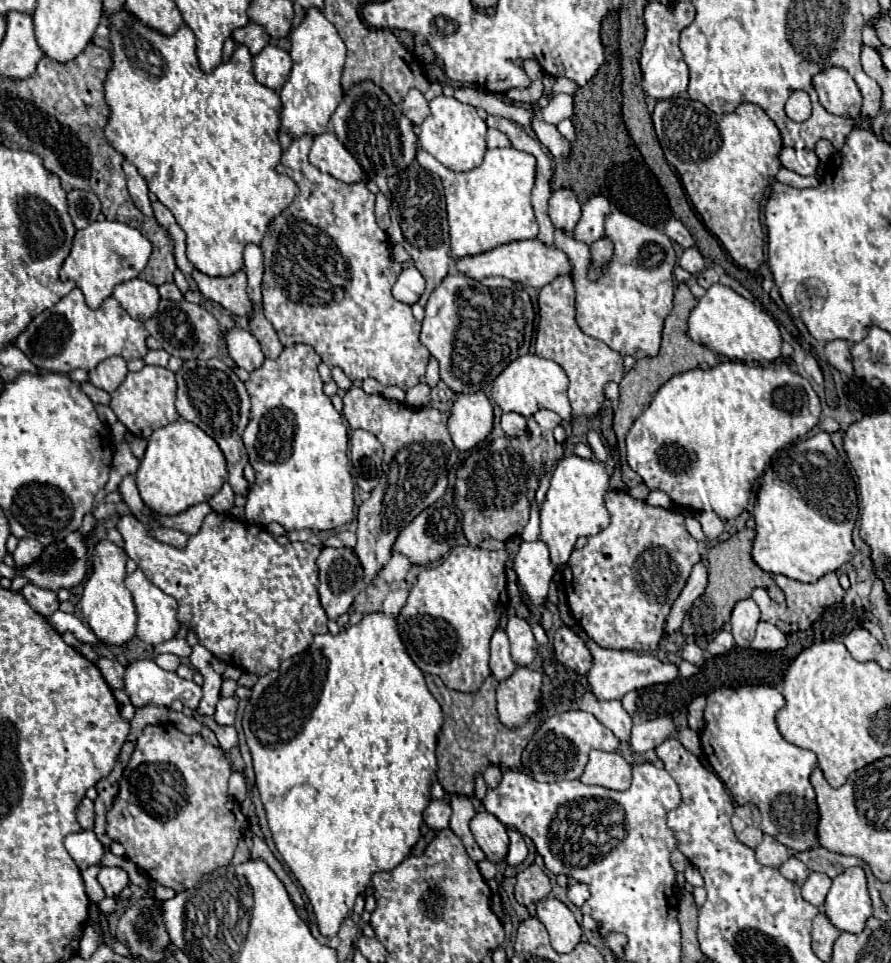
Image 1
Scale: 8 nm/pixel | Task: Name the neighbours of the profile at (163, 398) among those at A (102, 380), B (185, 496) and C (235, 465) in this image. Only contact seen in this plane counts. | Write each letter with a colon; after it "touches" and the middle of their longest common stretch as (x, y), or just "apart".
A: touches (120, 384)
B: touches (162, 426)
C: touches (175, 395)

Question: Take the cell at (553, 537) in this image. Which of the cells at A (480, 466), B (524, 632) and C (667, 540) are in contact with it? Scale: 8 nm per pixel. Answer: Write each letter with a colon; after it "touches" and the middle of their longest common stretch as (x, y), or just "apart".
A: touches (557, 463)
B: apart
C: touches (607, 512)

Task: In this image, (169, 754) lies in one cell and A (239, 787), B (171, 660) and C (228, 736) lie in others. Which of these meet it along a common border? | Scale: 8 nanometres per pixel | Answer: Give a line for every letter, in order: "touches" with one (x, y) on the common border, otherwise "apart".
A: touches (228, 792)
B: apart
C: touches (223, 750)

